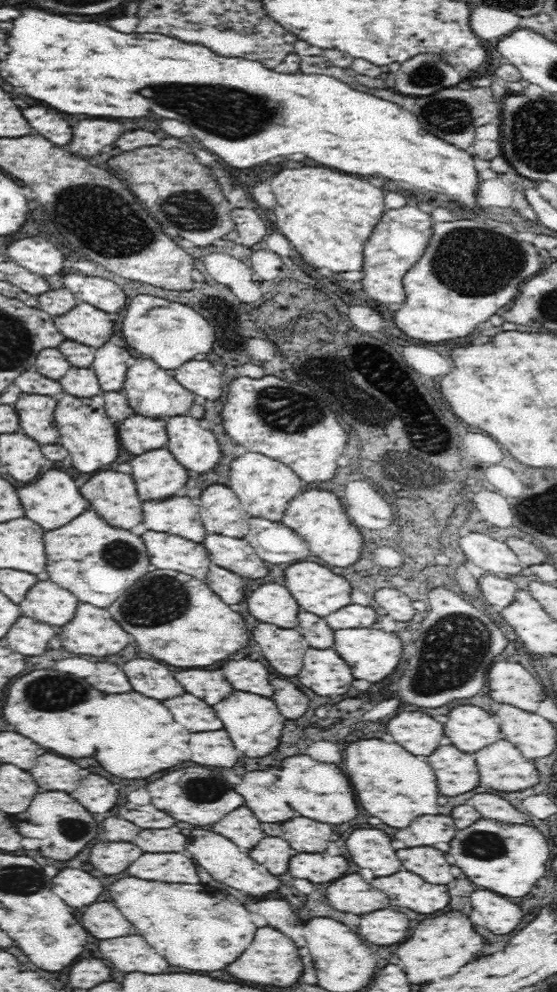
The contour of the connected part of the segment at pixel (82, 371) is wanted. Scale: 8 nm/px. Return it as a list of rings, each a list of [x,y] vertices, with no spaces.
[[[72,366],[66,376],[60,380],[64,394],[70,394],[74,398],[94,398],[100,396],[100,380],[92,366],[88,368],[76,368]]]

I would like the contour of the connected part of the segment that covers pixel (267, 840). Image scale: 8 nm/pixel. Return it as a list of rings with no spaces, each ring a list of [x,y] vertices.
[[[264,836],[264,840],[248,852],[258,864],[264,864],[272,876],[288,872],[288,860],[298,854],[298,850],[292,850],[288,842],[282,838]]]

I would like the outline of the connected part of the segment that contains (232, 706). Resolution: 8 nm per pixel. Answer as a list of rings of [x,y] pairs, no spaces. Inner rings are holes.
[[[234,692],[232,696],[228,696],[220,704],[216,704],[214,710],[224,724],[224,730],[230,734],[234,746],[240,752],[244,752],[244,756],[248,756],[248,758],[262,758],[262,756],[272,754],[278,748],[280,732],[288,724],[288,720],[276,706],[278,704],[270,698],[254,696],[250,692]]]

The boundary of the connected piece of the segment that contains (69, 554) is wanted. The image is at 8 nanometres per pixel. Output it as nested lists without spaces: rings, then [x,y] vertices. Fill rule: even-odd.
[[[86,510],[78,518],[74,518],[70,524],[66,524],[62,528],[56,528],[52,532],[46,532],[44,534],[44,544],[46,544],[46,564],[48,564],[46,578],[50,578],[52,582],[56,582],[62,588],[70,590],[74,596],[78,596],[80,604],[82,602],[84,604],[94,604],[96,608],[102,608],[102,610],[112,606],[142,576],[156,570],[152,566],[152,562],[150,562],[148,548],[146,548],[146,544],[144,544],[144,540],[140,536],[134,536],[130,530],[110,526],[94,510]]]

